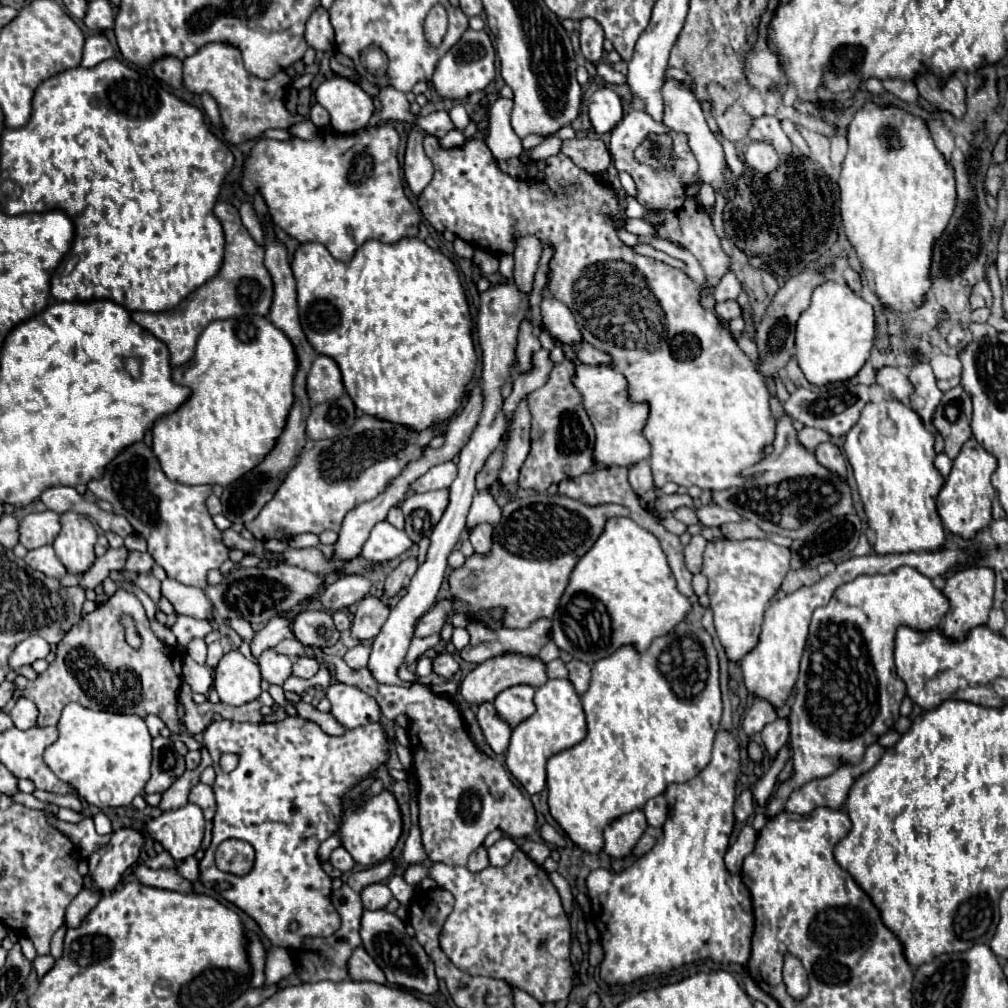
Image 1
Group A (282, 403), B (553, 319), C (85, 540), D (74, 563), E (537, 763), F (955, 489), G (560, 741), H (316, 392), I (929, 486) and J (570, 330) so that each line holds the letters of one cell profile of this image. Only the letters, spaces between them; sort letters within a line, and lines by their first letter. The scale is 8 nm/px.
A
B J
C D
E G
F
H
I

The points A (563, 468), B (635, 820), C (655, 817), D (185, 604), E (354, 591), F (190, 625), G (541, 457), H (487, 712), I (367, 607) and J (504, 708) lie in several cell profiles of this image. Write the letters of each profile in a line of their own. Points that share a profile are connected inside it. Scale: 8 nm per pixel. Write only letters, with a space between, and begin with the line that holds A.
A G
B
C
D
E
F
H
I
J

